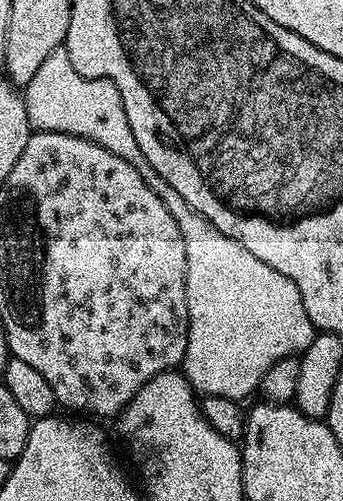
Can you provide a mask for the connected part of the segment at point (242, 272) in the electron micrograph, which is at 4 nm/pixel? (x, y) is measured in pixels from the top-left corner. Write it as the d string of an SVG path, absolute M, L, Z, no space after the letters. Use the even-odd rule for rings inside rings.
M61 48L46 56L46 61L38 67L38 72L34 72L34 80L28 82L24 95L33 131L49 130L78 136L97 142L102 148L114 152L114 156L122 156L122 160L140 167L140 175L146 180L146 184L164 201L166 208L170 208L171 215L174 216L186 240L188 348L184 354L182 370L192 383L193 391L209 398L222 396L244 400L251 390L255 391L259 387L264 373L274 368L278 360L300 356L304 350L310 348L318 331L310 316L306 314L306 304L302 302L302 292L298 284L294 284L290 276L274 272L270 264L262 264L258 256L250 256L246 248L242 248L232 238L227 238L225 234L214 229L198 211L192 210L190 204L186 204L186 200L182 200L182 196L178 196L178 192L174 192L174 188L170 188L170 184L161 180L151 166L145 164L142 152L138 148L138 140L134 140L130 120L126 120L126 108L122 108L114 84L110 80L78 76L78 72L74 72L74 64L70 64L67 49Z

